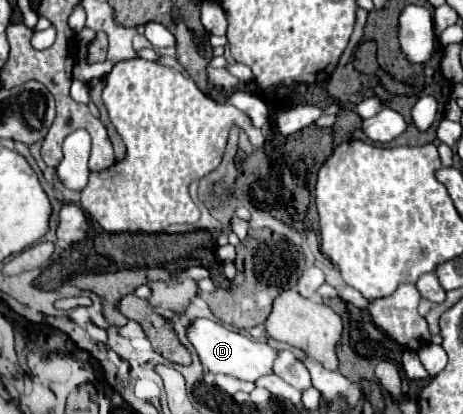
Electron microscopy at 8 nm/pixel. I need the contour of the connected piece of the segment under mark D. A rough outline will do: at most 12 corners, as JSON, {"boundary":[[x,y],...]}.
{"boundary":[[195,318],[187,340],[203,368],[255,382],[275,350]]}

